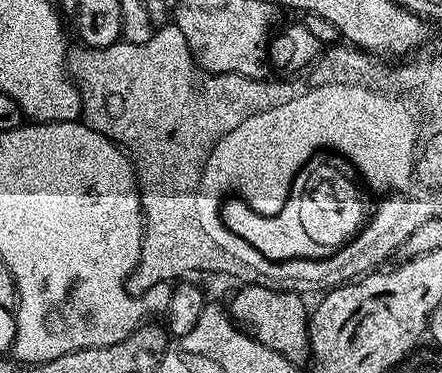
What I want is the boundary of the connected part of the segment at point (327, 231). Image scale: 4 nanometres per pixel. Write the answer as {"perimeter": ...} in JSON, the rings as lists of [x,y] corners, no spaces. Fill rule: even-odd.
{"perimeter":[[[320,158],[315,167],[324,172],[324,188],[308,189],[306,188],[309,183],[310,176],[302,174],[300,178],[294,177],[294,192],[290,194],[290,202],[288,206],[284,208],[284,212],[262,212],[260,208],[256,208],[248,196],[242,192],[242,190],[236,190],[236,188],[228,188],[228,190],[234,190],[236,194],[228,194],[228,202],[224,204],[224,212],[220,212],[220,226],[240,238],[248,246],[251,251],[264,252],[266,258],[274,260],[274,258],[286,258],[286,256],[302,256],[304,262],[308,262],[310,254],[314,254],[318,251],[316,240],[320,244],[325,244],[325,249],[332,250],[341,244],[350,244],[354,246],[360,238],[360,222],[362,222],[362,212],[364,212],[364,204],[370,204],[366,192],[364,192],[364,176],[360,174],[354,174],[354,172],[346,172],[342,174],[344,166],[348,166],[348,160],[346,162],[338,162],[338,160],[330,160],[330,158]]]}

